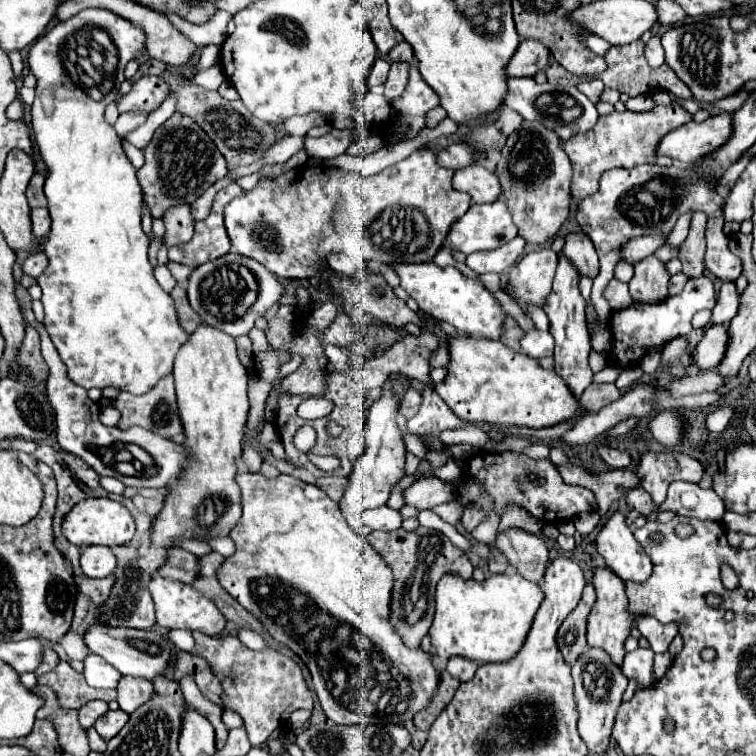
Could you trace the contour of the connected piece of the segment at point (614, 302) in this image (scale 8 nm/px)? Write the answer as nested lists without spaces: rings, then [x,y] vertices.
[[[612,278],[610,284],[606,286],[604,298],[608,300],[608,304],[610,304],[612,310],[622,310],[622,308],[626,308],[626,306],[632,304],[632,298],[628,294],[628,284],[620,282],[616,278]]]

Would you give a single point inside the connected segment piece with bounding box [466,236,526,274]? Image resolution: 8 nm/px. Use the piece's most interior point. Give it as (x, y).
(501, 259)

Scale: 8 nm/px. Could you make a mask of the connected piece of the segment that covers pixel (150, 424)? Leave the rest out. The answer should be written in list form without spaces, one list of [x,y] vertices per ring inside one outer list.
[[[166,374],[164,378],[158,380],[158,384],[148,390],[146,394],[142,396],[136,396],[136,394],[130,394],[130,392],[120,392],[116,396],[116,404],[114,404],[122,418],[118,422],[118,428],[120,430],[128,430],[130,426],[140,426],[144,430],[150,430],[150,432],[156,432],[164,438],[174,438],[178,434],[182,434],[182,424],[180,424],[180,416],[178,416],[178,404],[176,404],[176,390],[174,390],[174,378],[172,374]]]

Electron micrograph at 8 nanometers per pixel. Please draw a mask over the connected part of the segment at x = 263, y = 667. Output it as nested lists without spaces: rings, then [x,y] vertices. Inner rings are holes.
[[[192,632],[192,636],[196,640],[192,654],[206,658],[214,674],[220,678],[224,688],[224,706],[242,716],[252,746],[260,746],[274,730],[284,728],[294,710],[312,710],[312,692],[304,682],[300,666],[292,658],[276,650],[254,652],[244,646],[238,636],[214,638],[202,632]]]

